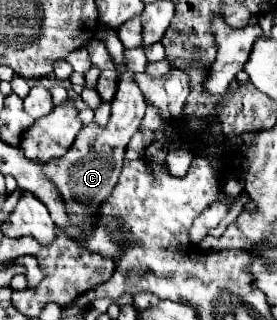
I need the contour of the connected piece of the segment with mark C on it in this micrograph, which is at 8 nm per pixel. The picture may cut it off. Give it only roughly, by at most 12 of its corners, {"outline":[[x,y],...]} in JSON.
{"outline":[[102,25],[120,73],[110,121],[84,125],[42,173],[70,223],[94,231],[146,109],[124,45]]}

